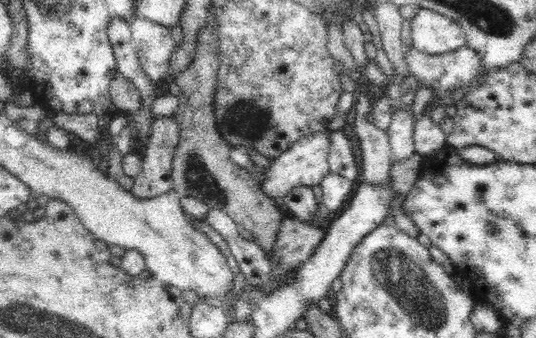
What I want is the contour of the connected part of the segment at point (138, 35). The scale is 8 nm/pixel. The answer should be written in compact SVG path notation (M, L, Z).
M137 17L130 24L141 70L147 78L157 83L167 73L177 43L172 39L171 30L167 26Z

